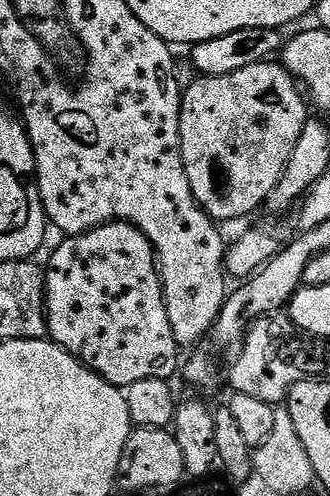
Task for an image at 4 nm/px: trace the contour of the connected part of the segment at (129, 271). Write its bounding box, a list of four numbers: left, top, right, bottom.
[45,221,180,389]

